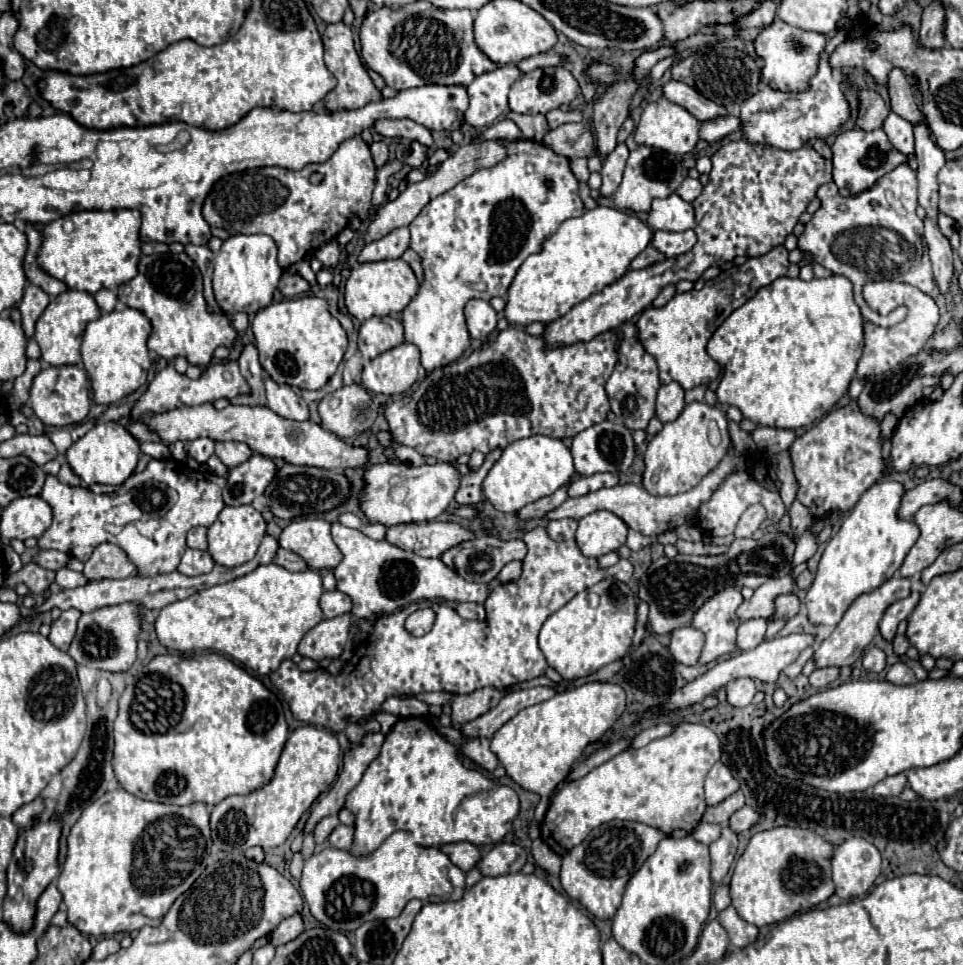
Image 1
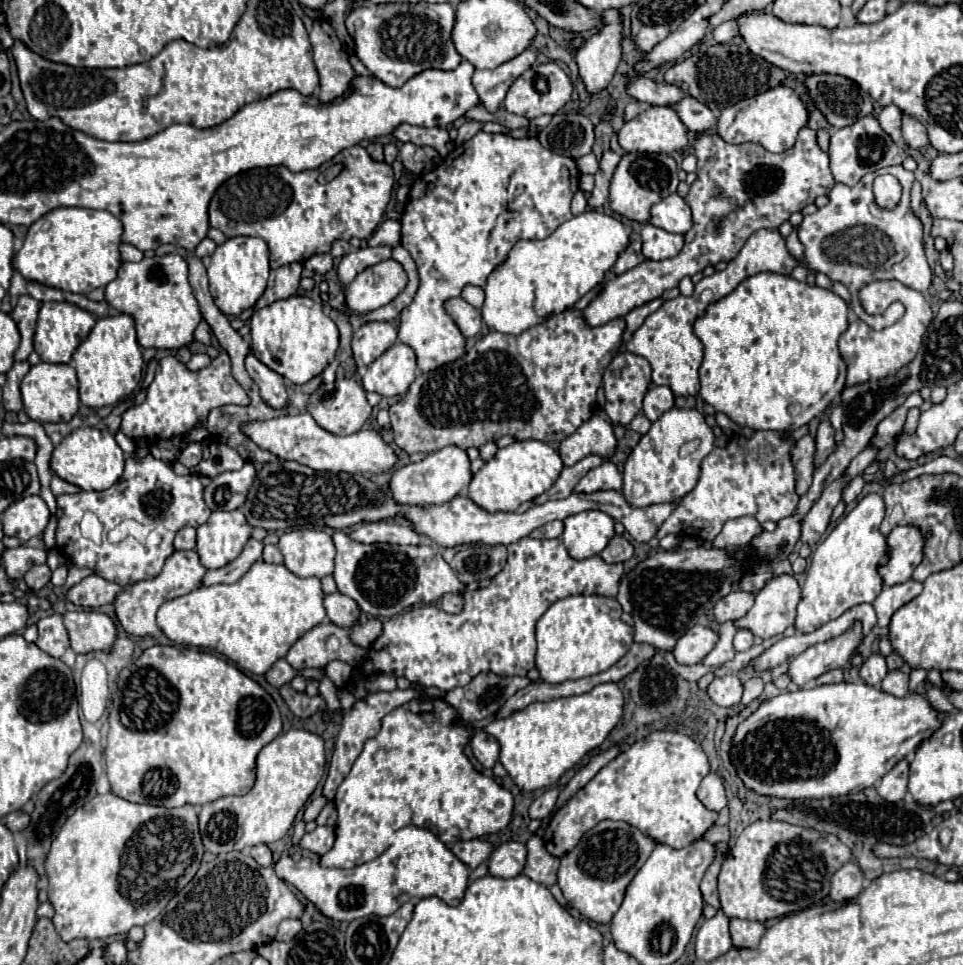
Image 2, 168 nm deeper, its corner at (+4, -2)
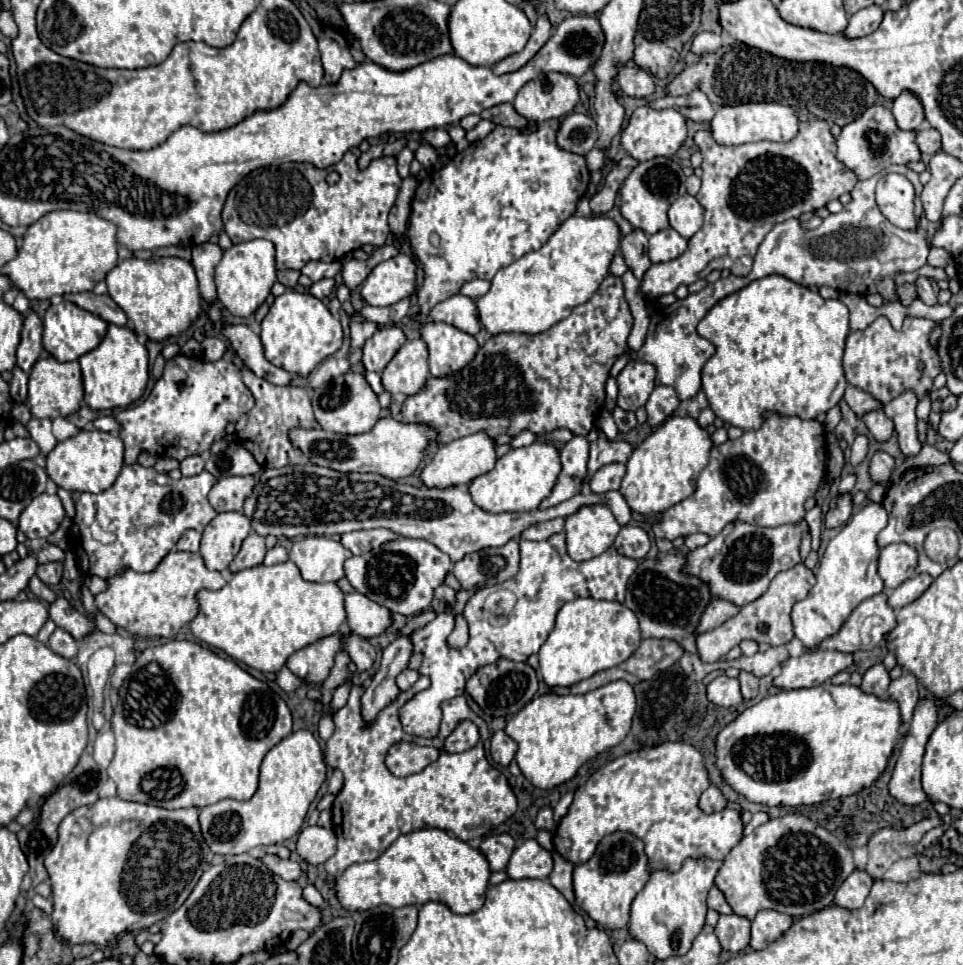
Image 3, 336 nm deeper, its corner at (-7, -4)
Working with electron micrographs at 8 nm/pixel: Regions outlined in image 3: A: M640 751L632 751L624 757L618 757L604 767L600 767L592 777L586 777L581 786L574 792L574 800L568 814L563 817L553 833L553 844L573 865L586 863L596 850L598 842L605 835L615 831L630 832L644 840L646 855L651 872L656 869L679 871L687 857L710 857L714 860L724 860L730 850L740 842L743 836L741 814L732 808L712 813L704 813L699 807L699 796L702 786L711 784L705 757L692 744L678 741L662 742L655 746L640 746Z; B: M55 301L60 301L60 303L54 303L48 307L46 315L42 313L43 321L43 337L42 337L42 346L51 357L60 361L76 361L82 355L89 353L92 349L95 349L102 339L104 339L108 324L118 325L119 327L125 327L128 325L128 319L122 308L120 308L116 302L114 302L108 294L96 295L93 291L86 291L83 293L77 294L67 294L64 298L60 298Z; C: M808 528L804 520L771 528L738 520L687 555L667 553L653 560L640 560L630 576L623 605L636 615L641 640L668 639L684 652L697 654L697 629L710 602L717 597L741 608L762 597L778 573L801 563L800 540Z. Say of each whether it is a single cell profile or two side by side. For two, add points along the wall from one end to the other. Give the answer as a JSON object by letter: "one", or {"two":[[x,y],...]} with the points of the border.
{"A":"one","B":{"two":[[63,298],[85,310],[89,310],[93,314],[97,314],[109,323]]},"C":{"two":[[685,555],[685,569],[690,574],[701,578],[716,596]]}}

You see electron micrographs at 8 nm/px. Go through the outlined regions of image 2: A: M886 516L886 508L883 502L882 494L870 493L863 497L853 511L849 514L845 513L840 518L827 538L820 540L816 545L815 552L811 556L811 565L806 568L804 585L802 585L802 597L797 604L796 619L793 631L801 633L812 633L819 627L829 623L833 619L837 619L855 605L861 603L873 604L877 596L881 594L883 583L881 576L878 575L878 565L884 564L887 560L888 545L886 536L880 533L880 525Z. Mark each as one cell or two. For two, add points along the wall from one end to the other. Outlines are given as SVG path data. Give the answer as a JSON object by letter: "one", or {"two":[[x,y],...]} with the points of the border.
{"A":"one"}

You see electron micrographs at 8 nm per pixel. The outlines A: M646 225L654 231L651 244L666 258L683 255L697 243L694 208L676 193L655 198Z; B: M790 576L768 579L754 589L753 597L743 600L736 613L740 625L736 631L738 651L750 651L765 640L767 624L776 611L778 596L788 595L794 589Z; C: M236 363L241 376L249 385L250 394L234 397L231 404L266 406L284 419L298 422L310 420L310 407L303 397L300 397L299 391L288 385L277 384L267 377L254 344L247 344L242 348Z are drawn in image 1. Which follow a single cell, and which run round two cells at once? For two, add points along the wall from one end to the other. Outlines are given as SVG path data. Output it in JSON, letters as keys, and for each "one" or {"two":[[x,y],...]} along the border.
{"A":{"two":[[693,229],[687,228],[679,231],[660,229],[654,231]]},"B":{"two":[[740,620],[762,617],[768,621]]},"C":{"two":[[266,376],[264,378],[266,405]]}}

